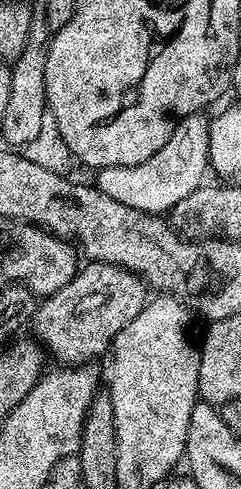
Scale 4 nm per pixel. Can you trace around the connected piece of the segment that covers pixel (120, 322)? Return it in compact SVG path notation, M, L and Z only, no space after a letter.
M90 261L83 264L74 274L74 278L64 287L60 287L60 291L51 293L37 306L33 313L32 328L39 333L37 336L45 352L49 356L51 353L58 360L59 366L77 367L93 362L93 357L100 356L102 352L105 354L113 346L116 335L120 335L120 331L124 331L124 327L128 327L128 323L132 323L136 315L140 315L147 300L148 286L139 274L124 268L123 265L113 265L107 261Z

